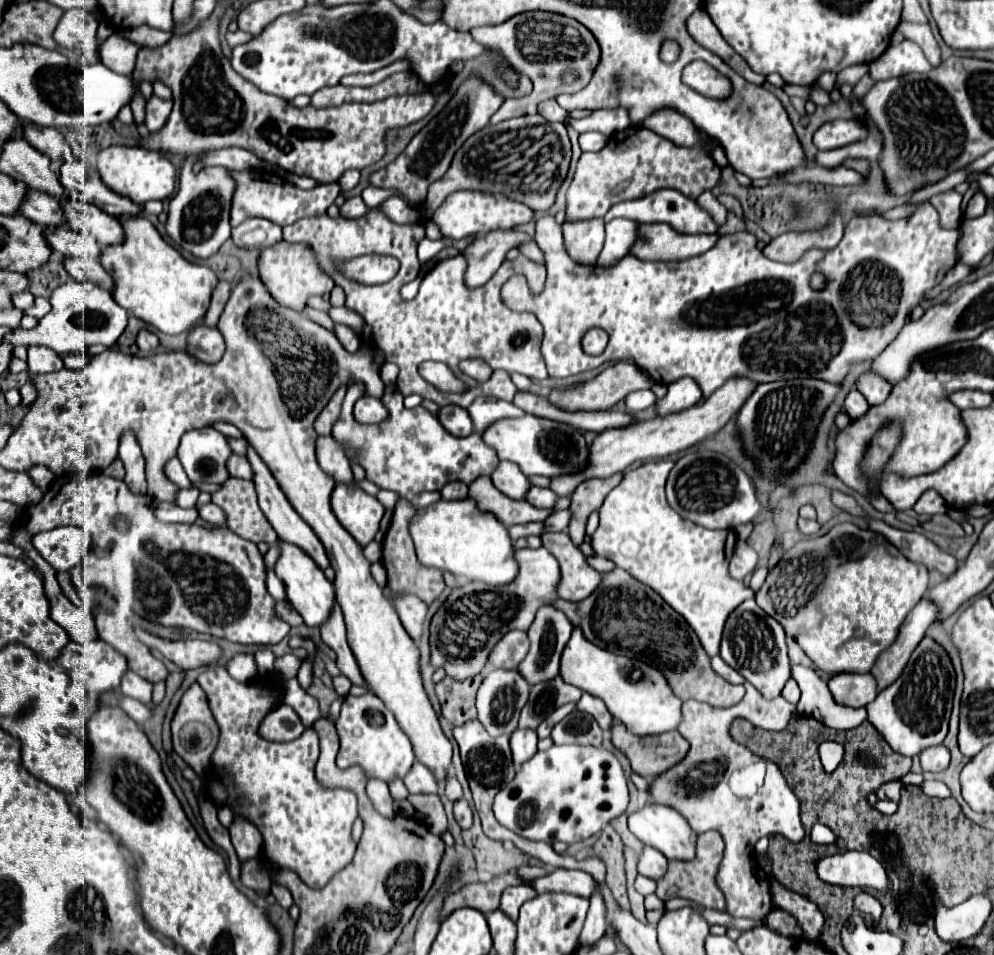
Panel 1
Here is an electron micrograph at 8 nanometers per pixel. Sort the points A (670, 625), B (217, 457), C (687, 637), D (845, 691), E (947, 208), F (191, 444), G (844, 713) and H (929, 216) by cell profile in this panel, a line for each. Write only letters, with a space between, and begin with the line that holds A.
A C
B F
D
E
G
H

